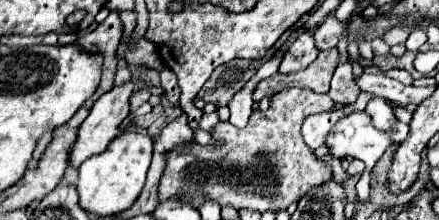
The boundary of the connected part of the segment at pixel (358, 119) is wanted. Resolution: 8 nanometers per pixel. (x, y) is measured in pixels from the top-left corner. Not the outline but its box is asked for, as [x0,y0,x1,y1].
[327,112,393,198]

